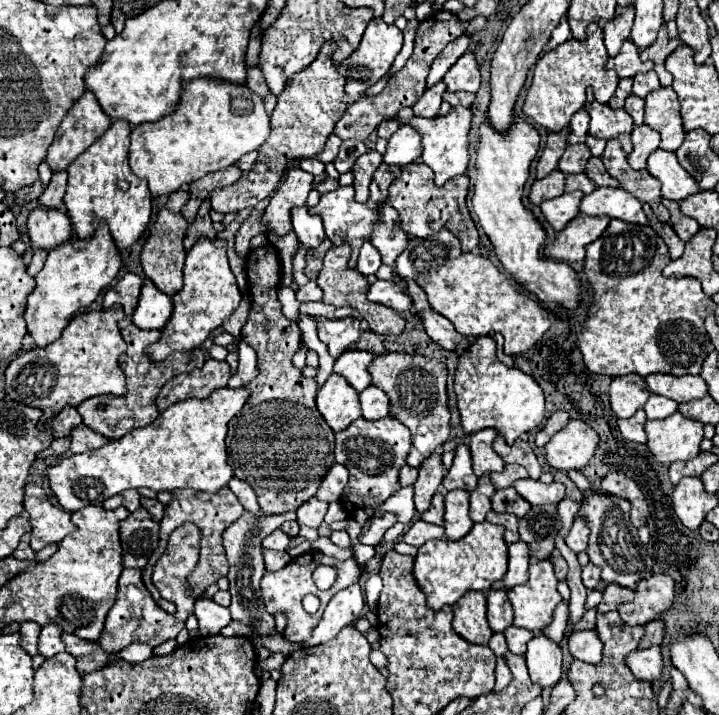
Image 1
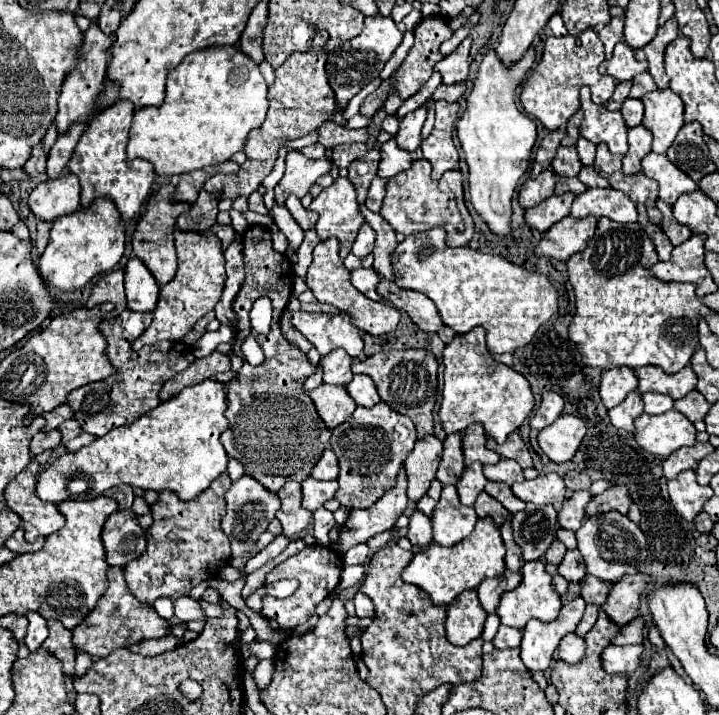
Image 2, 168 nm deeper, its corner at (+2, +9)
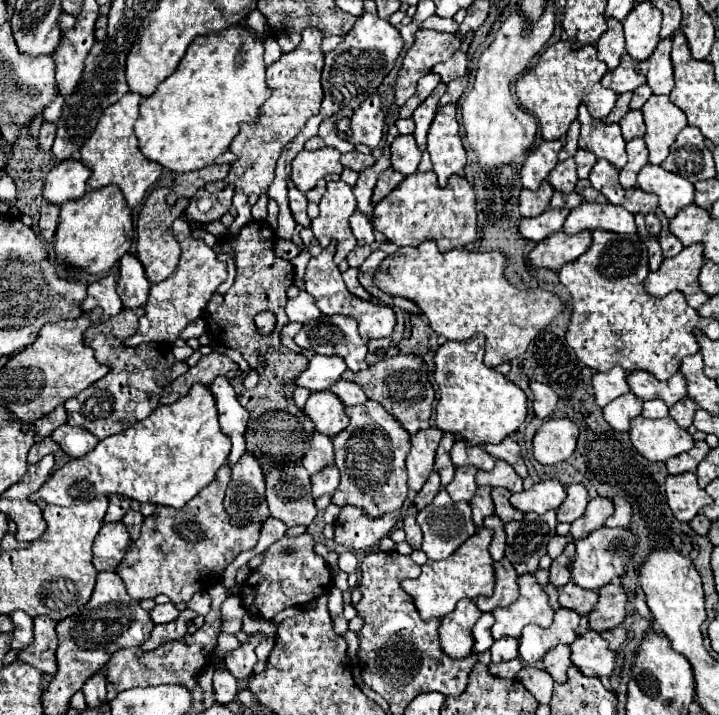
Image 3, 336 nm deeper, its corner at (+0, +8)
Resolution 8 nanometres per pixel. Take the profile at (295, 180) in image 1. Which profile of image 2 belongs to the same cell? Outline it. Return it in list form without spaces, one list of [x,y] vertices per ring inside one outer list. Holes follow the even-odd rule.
[[[290,151],[286,157],[284,177],[280,179],[280,183],[274,189],[276,191],[276,203],[284,205],[288,195],[304,197],[308,193],[308,189],[312,187],[312,183],[320,175],[330,173],[330,169],[332,169],[332,161],[326,155],[322,159],[308,159],[300,151]]]

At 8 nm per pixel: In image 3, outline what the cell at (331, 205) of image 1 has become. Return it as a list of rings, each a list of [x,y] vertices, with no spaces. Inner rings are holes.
[[[342,180],[328,182],[326,194],[322,196],[318,208],[320,208],[320,214],[318,214],[318,218],[312,220],[310,228],[322,248],[326,248],[330,244],[330,240],[338,242],[334,262],[340,264],[356,246],[356,238],[354,238],[354,234],[350,230],[350,222],[348,222],[356,210],[352,186],[348,186]]]

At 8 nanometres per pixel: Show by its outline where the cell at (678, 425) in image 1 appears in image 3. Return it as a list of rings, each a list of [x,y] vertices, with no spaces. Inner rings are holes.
[[[636,416],[632,418],[628,434],[634,448],[652,462],[666,462],[668,458],[694,448],[694,438],[670,416],[660,420]]]

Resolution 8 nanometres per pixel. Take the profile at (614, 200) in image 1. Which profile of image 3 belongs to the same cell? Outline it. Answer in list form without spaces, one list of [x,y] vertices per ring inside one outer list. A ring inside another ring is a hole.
[[[582,202],[574,210],[570,210],[564,222],[564,232],[568,234],[576,234],[582,230],[596,230],[596,228],[618,234],[634,234],[636,232],[634,214],[610,202],[606,204]]]

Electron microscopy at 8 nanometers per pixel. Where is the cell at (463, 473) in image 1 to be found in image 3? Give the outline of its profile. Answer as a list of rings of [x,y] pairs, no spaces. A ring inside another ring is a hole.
[[[444,434],[442,442],[438,446],[438,452],[436,452],[436,470],[438,470],[440,478],[442,478],[442,488],[446,488],[452,482],[454,470],[456,470],[452,460],[450,460],[452,444],[454,444],[454,436],[452,434]]]

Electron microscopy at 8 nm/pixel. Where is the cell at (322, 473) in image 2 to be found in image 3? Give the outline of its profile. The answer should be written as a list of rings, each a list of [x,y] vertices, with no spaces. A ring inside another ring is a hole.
[[[320,432],[312,434],[312,448],[306,452],[302,466],[308,470],[308,474],[318,474],[326,466],[334,464],[334,450],[332,450],[332,438],[324,436]]]

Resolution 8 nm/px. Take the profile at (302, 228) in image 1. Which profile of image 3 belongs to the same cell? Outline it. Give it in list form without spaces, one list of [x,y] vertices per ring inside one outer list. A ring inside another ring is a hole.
[[[290,184],[290,186],[288,186],[288,198],[290,198],[290,210],[292,210],[294,220],[296,220],[300,226],[308,228],[308,226],[312,224],[312,220],[310,220],[308,214],[306,214],[306,204],[308,204],[306,196],[304,196],[294,184]]]

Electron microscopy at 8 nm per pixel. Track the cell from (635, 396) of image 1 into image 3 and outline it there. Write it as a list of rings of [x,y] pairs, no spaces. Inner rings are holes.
[[[616,366],[608,372],[598,372],[592,378],[592,386],[594,386],[594,396],[596,396],[596,404],[600,408],[604,408],[606,404],[610,404],[612,400],[616,400],[618,396],[630,392],[630,386],[626,382],[626,370]]]

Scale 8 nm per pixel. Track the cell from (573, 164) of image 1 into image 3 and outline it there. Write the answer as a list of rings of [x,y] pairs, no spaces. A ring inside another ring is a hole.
[[[574,158],[560,160],[560,162],[554,166],[554,170],[550,172],[548,182],[550,182],[556,190],[560,190],[560,192],[572,192],[572,190],[576,188],[576,182],[578,182]]]

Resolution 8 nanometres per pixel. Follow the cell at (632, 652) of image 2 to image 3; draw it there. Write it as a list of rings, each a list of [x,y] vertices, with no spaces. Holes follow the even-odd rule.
[[[588,630],[584,636],[578,636],[570,648],[572,664],[578,666],[584,676],[610,678],[614,674],[618,652],[610,650],[606,640],[598,632]]]

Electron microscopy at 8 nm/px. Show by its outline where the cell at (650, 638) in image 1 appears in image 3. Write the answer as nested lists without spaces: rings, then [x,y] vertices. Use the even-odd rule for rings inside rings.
[[[622,624],[616,626],[616,628],[612,628],[612,630],[602,632],[602,636],[608,640],[608,646],[610,646],[612,650],[618,650],[618,648],[628,640],[628,632],[626,632],[626,628],[624,628]]]

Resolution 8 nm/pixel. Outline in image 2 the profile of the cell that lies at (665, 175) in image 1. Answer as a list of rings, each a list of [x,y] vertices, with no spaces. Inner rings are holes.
[[[648,153],[642,159],[642,173],[658,181],[660,199],[668,205],[674,205],[680,195],[692,193],[698,189],[696,183],[686,173],[682,173],[676,165],[672,165],[666,155]]]

